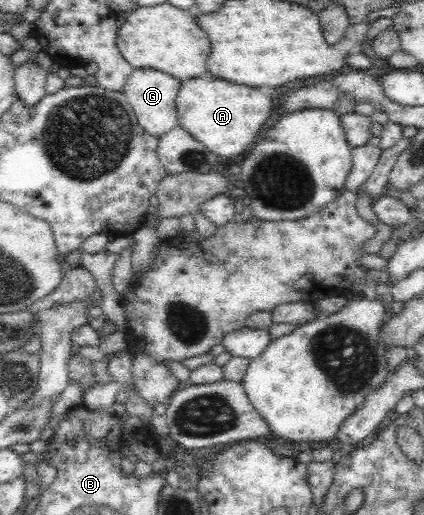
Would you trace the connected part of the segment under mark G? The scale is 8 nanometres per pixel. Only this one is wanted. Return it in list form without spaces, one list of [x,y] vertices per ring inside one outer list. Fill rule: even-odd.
[[[152,68],[134,69],[126,80],[123,92],[132,104],[138,123],[146,133],[159,137],[179,125],[175,99],[180,89],[180,80],[163,71]]]

